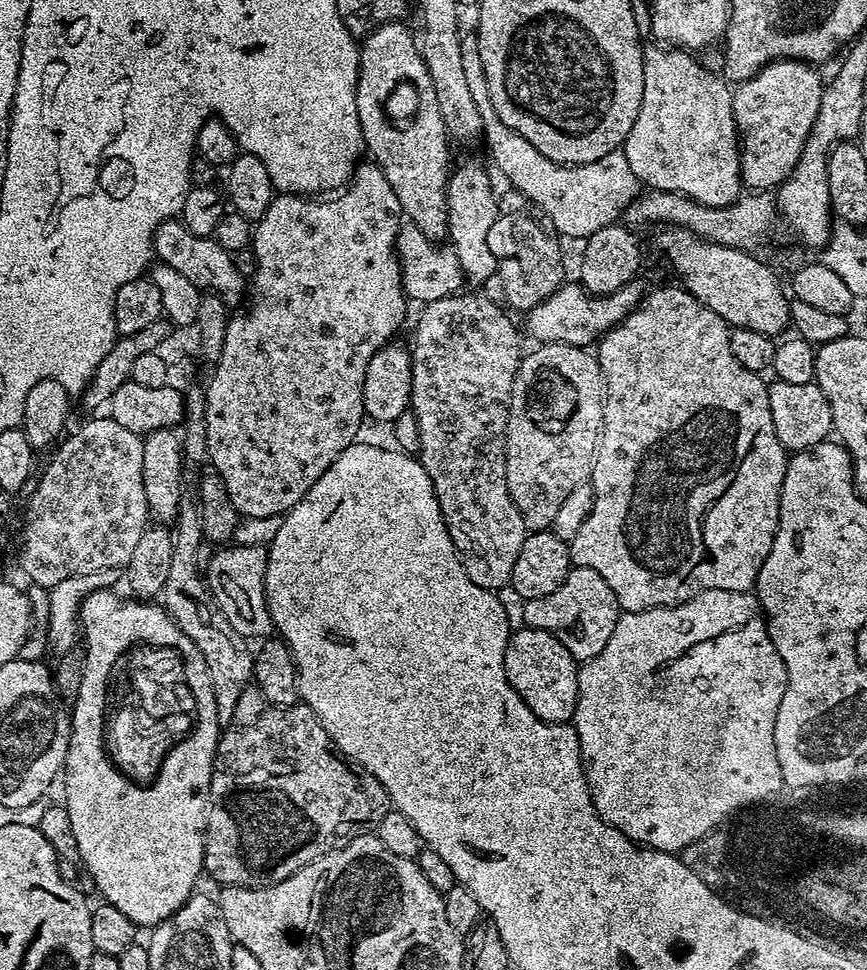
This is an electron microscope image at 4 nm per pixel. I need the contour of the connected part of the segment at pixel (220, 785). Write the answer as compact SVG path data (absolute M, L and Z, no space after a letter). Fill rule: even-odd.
M249 686L242 694L242 698L238 698L238 706L234 706L234 718L230 718L230 722L223 725L220 740L216 743L216 757L212 763L210 794L208 795L208 819L204 830L204 872L212 875L220 886L226 884L247 888L274 886L290 878L290 874L302 870L302 866L314 862L336 848L346 846L354 838L375 833L382 818L386 818L391 808L392 800L386 794L382 782L378 782L378 778L374 778L369 772L353 766L336 751L336 745L328 737L322 722L318 722L314 710L310 710L308 704L301 702L289 708L279 708L266 702L264 695L256 687Z

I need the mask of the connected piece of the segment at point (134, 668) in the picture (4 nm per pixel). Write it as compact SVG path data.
M112 590L92 592L80 608L82 636L88 639L88 648L84 652L82 690L78 690L76 700L126 698L124 686L132 674L142 674L160 688L172 682L193 682L188 672L156 672L166 654L194 646L163 607L156 602L141 602L135 598L119 600L114 593Z

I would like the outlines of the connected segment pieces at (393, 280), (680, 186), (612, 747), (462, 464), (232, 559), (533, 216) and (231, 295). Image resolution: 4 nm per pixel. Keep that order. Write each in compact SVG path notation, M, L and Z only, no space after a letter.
M374 162L361 163L356 171L353 172L352 179L347 185L346 190L333 195L331 198L309 198L304 194L277 195L276 199L270 202L270 210L266 210L266 214L262 214L262 218L255 221L252 230L252 243L250 245L252 252L256 256L256 272L250 277L250 300L252 296L252 309L249 310L248 316L233 315L229 319L228 325L226 326L226 342L222 342L222 354L214 362L213 368L216 369L212 372L212 381L206 384L204 388L204 397L206 398L206 446L208 447L208 460L214 471L222 478L222 482L226 486L226 494L230 494L230 502L234 506L236 513L241 517L249 516L252 520L268 520L271 516L276 516L275 518L283 517L308 493L310 486L314 486L314 482L318 482L318 478L322 478L322 474L326 474L326 470L330 470L330 466L336 461L338 454L342 454L342 450L346 450L350 445L357 443L359 436L356 435L360 432L360 423L365 423L366 420L364 403L362 402L362 386L366 378L366 366L370 366L370 358L374 358L374 354L380 347L383 344L389 343L395 337L392 335L403 326L404 315L407 314L408 307L410 307L409 301L404 295L404 287L402 286L402 278L400 277L400 260L396 257L396 239L400 233L401 223L402 213L398 206L398 197L394 194L394 186L390 186L390 182L386 182L386 174L382 174L382 170Z
M656 42L645 47L642 106L638 110L638 118L634 118L630 134L624 139L622 155L626 162L630 162L630 170L634 170L645 189L682 194L702 206L729 208L742 195L740 142L732 105L733 89L696 60L699 59L683 48L661 46Z
M704 590L694 599L685 604L676 604L673 608L651 608L621 614L614 626L614 634L610 634L610 642L602 646L602 654L583 661L578 668L574 727L580 743L586 782L592 791L592 801L598 814L635 844L680 854L683 848L691 844L699 845L704 837L725 823L728 814L735 814L739 807L763 805L763 800L770 799L776 791L784 788L782 770L778 766L778 750L774 746L774 722L778 718L778 706L782 706L782 694L786 694L787 685L782 654L778 654L778 650L774 650L774 642L770 642L768 621L752 592Z
M457 294L438 298L438 302L430 302L419 309L420 317L416 320L416 333L410 339L412 354L412 402L410 411L416 415L418 422L418 438L420 465L430 474L430 482L434 486L434 494L438 498L438 506L442 510L442 518L446 522L446 530L450 530L450 538L454 542L460 560L464 564L466 574L470 574L470 582L483 588L497 590L507 585L512 578L514 562L518 562L518 550L522 550L522 542L527 538L529 529L524 524L522 514L518 514L518 506L514 506L514 498L510 498L510 490L506 486L506 426L508 425L508 403L512 397L512 387L516 371L522 359L520 352L520 336L512 325L509 313L499 308L492 300L484 296L464 296Z
M252 544L249 548L232 548L220 546L212 557L206 560L206 583L212 593L212 603L216 609L245 638L260 636L268 638L273 635L272 619L266 598L266 566L268 565L267 547Z
M508 190L498 200L494 226L490 226L490 254L498 261L498 281L504 287L509 309L517 308L527 314L532 308L546 302L562 284L564 277L564 252L560 249L562 237L554 222L530 198L515 190Z
M173 218L158 226L152 239L152 250L159 263L178 270L178 274L183 274L189 282L194 282L201 293L221 296L229 306L235 306L243 296L245 299L246 277L238 274L233 266L233 253L227 252L213 237L190 234L190 230L186 230L179 219Z

